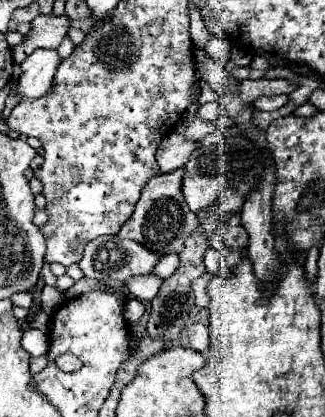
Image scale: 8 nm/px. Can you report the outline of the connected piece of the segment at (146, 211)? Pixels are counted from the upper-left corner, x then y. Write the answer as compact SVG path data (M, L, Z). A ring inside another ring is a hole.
M184 167L150 179L144 185L140 201L136 203L134 215L122 225L118 235L122 239L134 239L158 255L168 255L168 253L180 255L184 251L186 237L190 237L198 225L198 215L190 211L190 207L184 203L182 179L184 179Z

